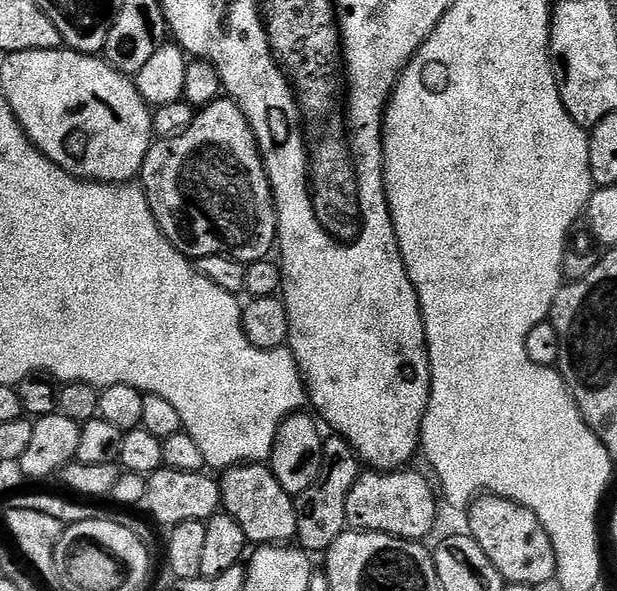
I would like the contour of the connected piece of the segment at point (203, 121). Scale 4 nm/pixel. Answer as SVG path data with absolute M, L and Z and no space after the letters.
M220 98L207 104L204 108L198 109L189 122L189 126L180 136L169 136L159 138L152 143L151 148L145 154L145 162L141 173L141 187L147 196L149 206L153 210L153 218L157 226L165 234L165 238L172 246L183 253L188 258L198 258L201 256L232 256L240 264L246 266L255 260L265 260L272 255L277 244L277 233L279 223L275 217L275 200L271 197L271 184L267 181L267 171L263 168L263 155L259 152L259 144L255 140L253 130L245 118L245 114L230 98Z

